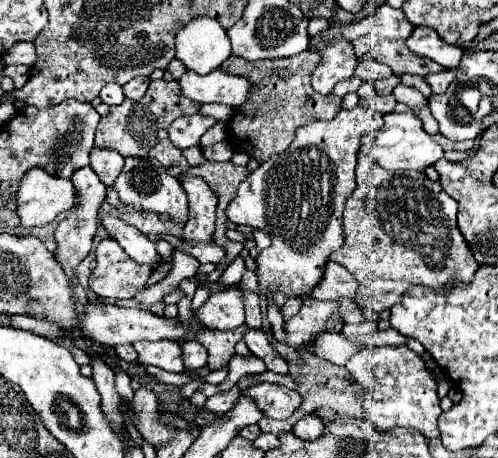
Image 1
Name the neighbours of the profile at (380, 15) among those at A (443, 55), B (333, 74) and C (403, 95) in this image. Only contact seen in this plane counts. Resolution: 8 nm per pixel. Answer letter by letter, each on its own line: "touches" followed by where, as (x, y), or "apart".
A: touches (410, 34)
B: touches (333, 39)
C: apart

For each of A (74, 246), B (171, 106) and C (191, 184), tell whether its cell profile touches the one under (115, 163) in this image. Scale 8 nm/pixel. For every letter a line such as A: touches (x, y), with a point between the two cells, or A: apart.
A: touches (97, 176)
B: touches (112, 149)
C: apart

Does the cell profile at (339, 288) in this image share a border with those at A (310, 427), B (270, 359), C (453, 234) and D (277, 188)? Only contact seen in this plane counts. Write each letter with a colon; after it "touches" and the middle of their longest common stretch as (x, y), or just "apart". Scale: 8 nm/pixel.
A: apart
B: apart
C: touches (336, 262)
D: touches (317, 281)

